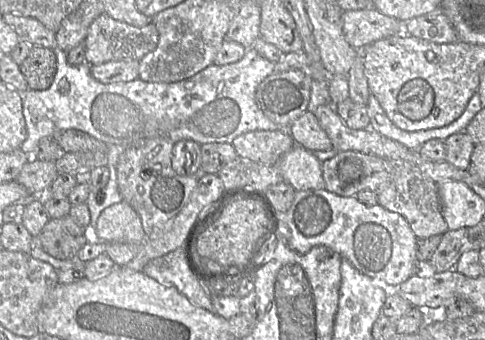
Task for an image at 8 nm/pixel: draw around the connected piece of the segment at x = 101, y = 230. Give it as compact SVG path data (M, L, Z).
M126 202L104 209L97 219L95 236L105 243L141 244L146 234L138 213Z

